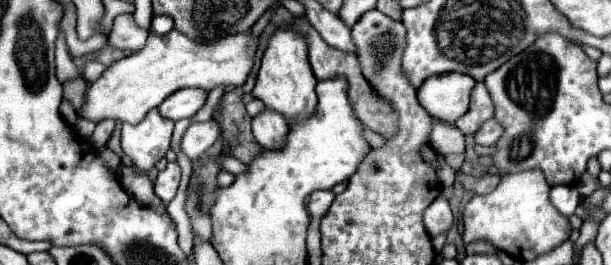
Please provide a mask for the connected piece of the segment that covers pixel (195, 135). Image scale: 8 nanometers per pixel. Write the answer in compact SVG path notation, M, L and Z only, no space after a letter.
M210 119L206 123L192 123L182 137L182 151L194 161L200 157L208 147L212 147L220 137L220 125Z

